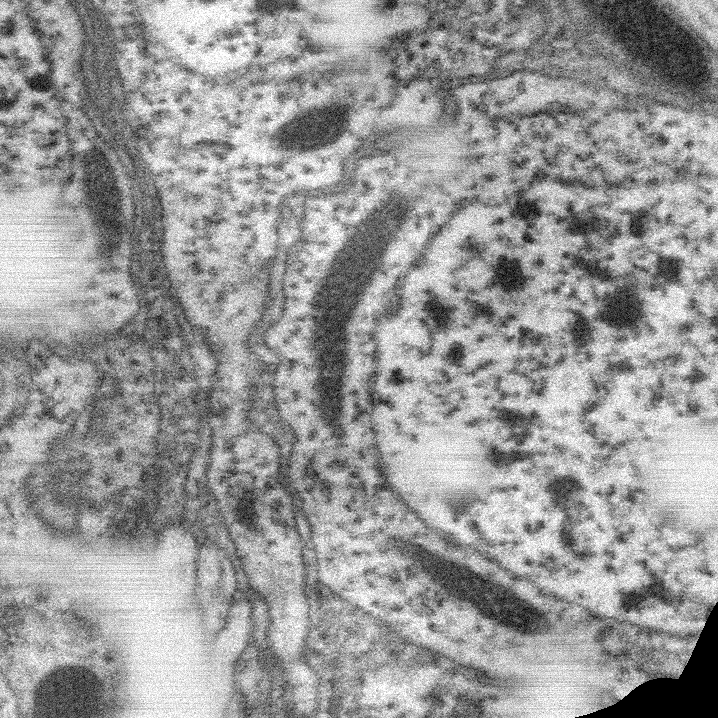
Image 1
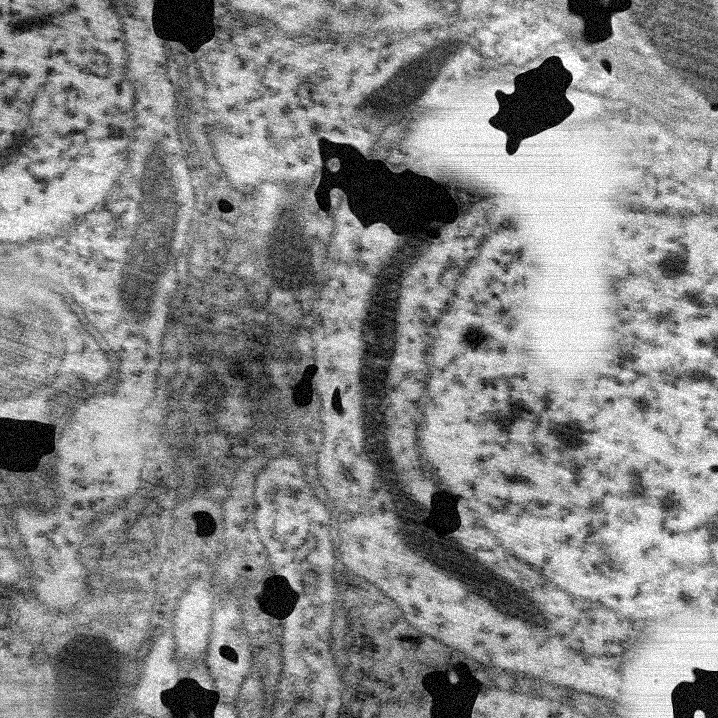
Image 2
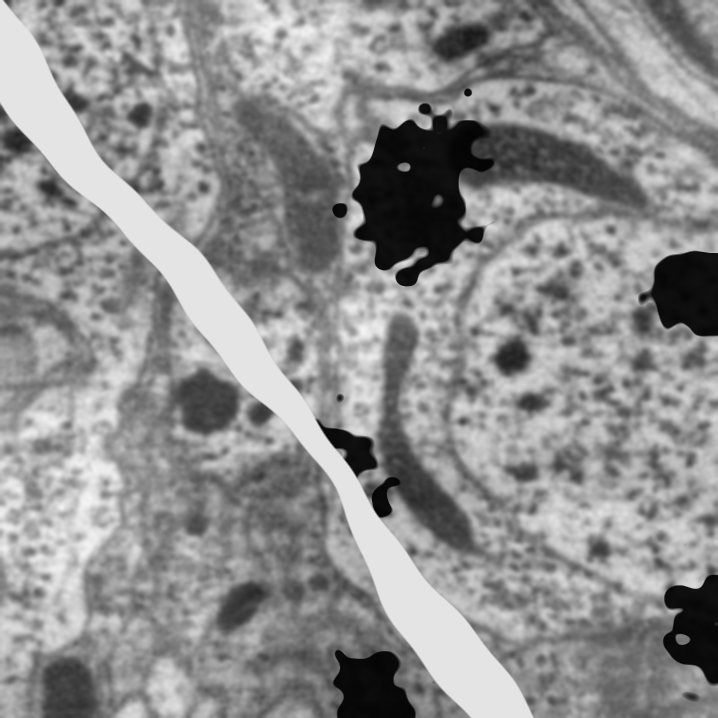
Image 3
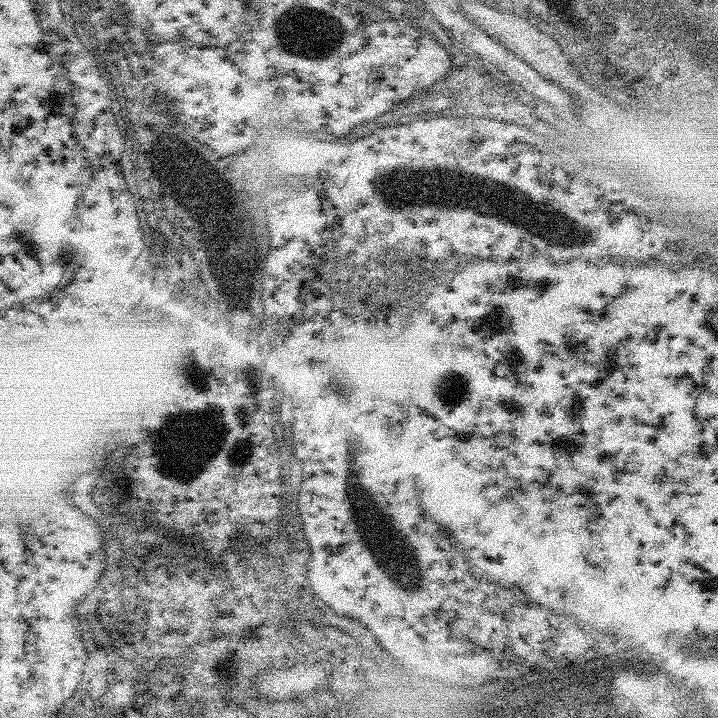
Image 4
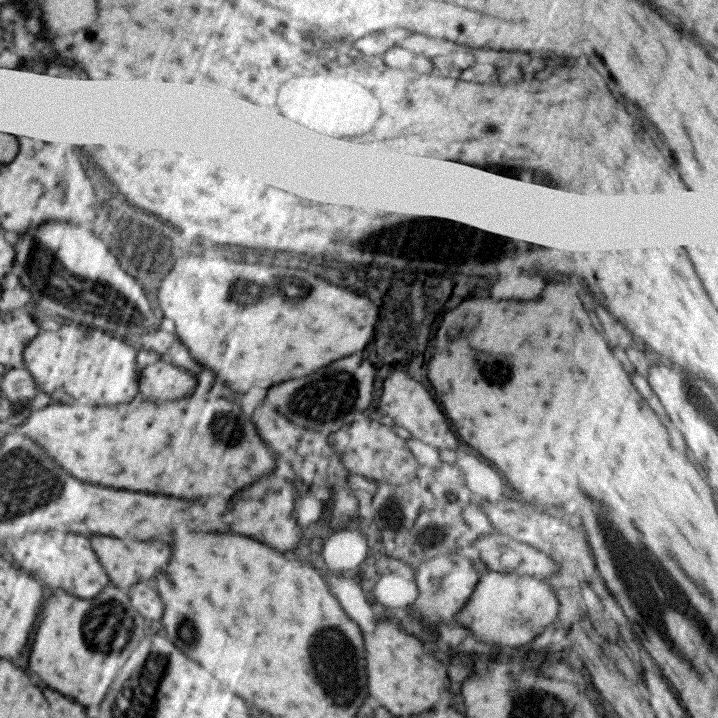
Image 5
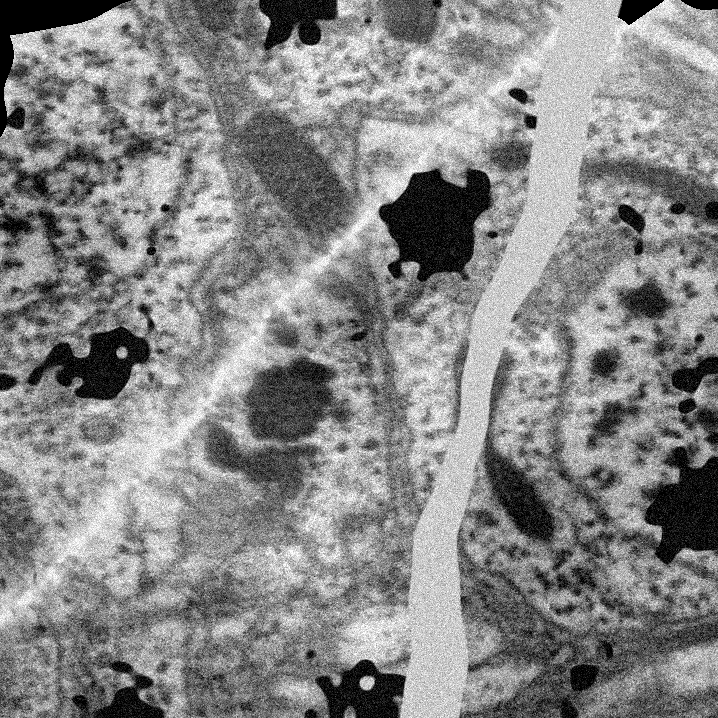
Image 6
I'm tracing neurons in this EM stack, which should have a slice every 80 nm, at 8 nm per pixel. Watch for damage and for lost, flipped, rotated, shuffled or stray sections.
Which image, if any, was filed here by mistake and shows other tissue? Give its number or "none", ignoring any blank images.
5

